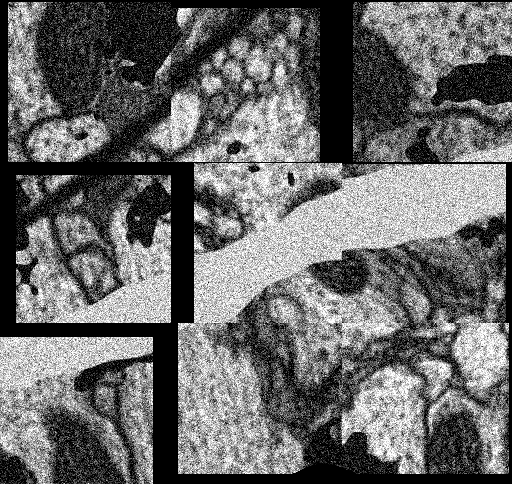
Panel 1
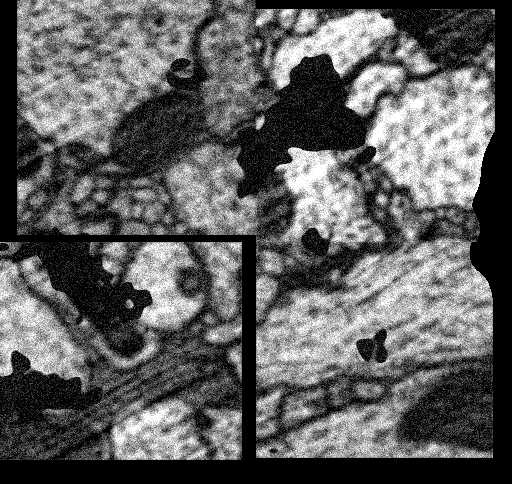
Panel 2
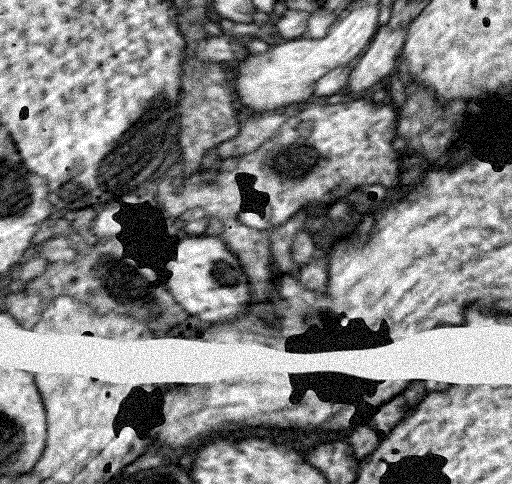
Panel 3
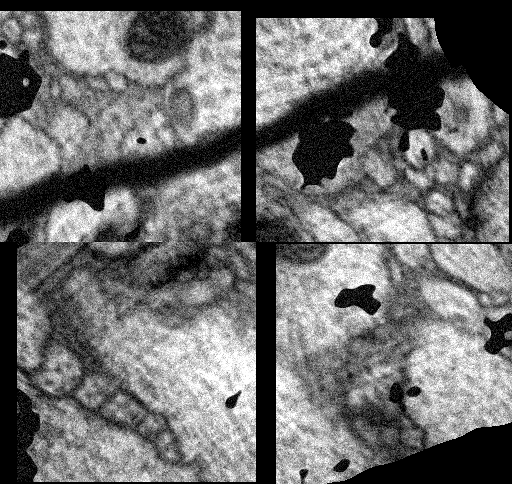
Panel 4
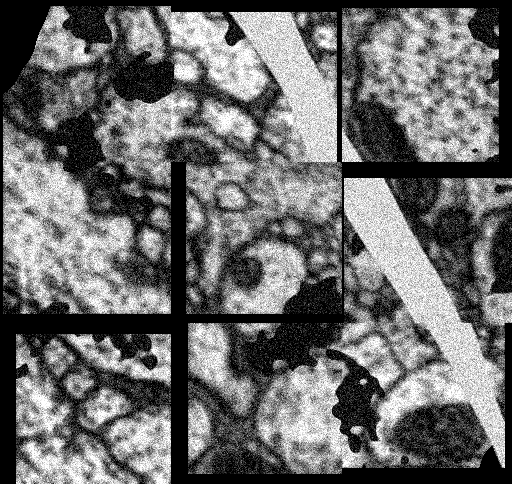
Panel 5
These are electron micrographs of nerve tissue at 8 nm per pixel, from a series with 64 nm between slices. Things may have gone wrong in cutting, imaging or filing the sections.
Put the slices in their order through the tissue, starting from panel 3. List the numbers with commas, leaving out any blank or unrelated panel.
3, 5, 4, 2, 1

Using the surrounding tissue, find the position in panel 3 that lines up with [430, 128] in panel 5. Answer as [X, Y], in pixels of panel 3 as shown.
[105, 114]

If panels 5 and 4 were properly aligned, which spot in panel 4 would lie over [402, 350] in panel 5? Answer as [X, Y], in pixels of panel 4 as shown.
[43, 120]

